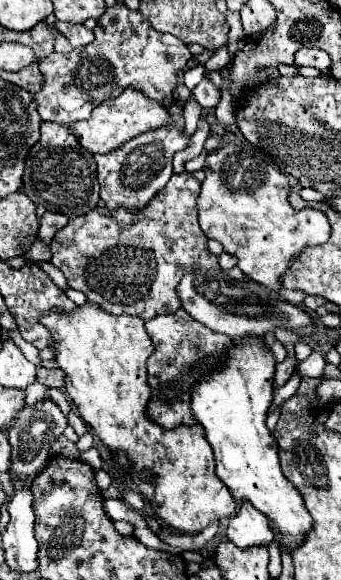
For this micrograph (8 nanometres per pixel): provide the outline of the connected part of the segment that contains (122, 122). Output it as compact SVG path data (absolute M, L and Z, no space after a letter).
M125 88L125 92L121 92L117 98L109 98L103 104L99 104L93 110L89 120L75 122L73 130L85 148L89 148L93 154L99 154L99 152L113 152L121 148L125 142L129 142L133 136L139 136L143 132L163 128L169 124L173 124L173 120L163 104L157 104L145 98L141 92L133 88Z

